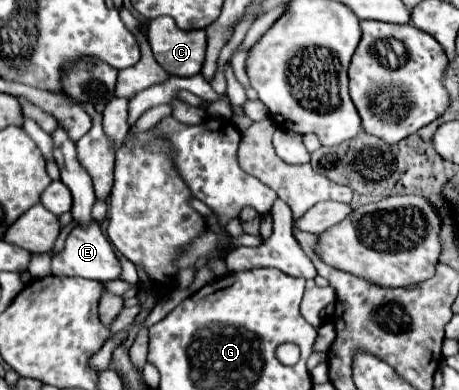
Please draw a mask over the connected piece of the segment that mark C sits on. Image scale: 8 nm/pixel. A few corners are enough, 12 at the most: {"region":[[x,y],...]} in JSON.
{"region":[[171,17],[147,25],[155,61],[191,77],[205,61],[203,29],[183,31]]}

